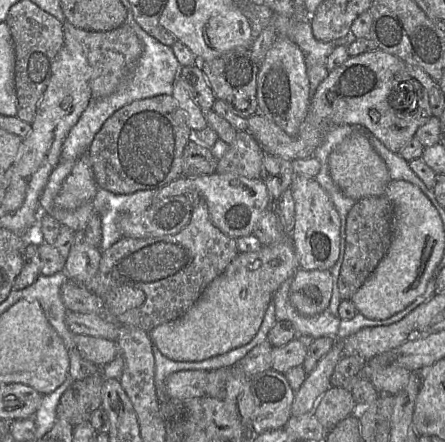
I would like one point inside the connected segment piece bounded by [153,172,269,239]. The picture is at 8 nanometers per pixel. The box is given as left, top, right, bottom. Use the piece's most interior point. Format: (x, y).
(235, 204)

